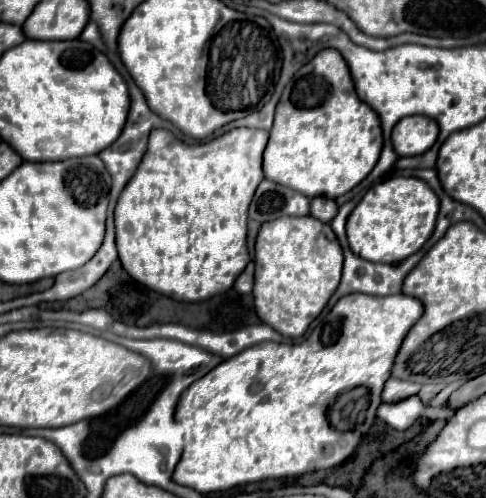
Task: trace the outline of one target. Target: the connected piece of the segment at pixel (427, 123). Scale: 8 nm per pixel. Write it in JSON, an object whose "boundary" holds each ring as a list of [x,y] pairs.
{"boundary":[[[423,115],[403,117],[391,131],[393,151],[399,157],[413,157],[425,153],[437,139],[437,123]]]}

